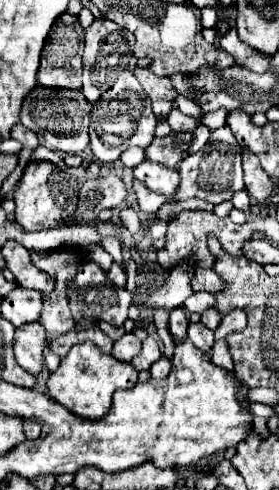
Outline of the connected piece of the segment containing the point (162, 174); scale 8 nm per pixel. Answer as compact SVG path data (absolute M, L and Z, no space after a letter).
M144 160L142 164L138 164L134 168L134 178L138 182L142 182L148 190L164 194L164 196L174 194L174 190L178 188L178 182L180 182L180 174L176 170L150 162L150 160Z

